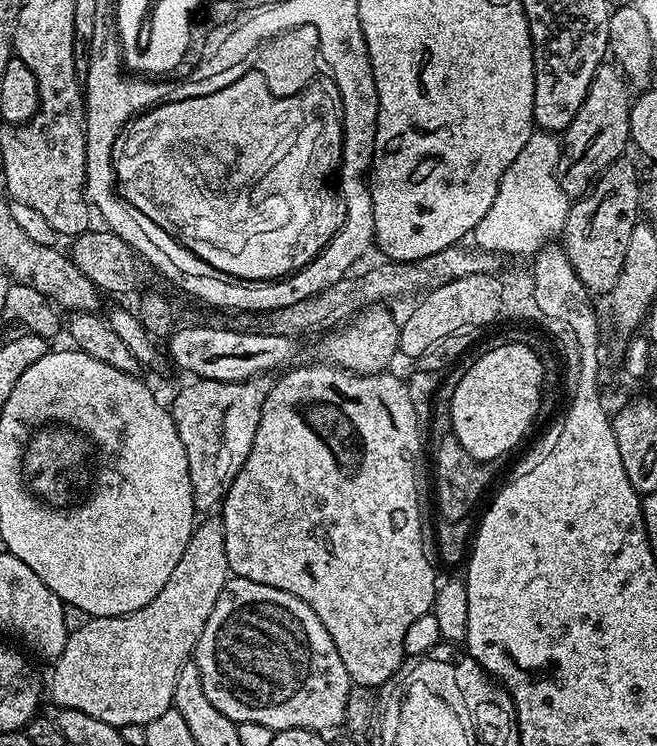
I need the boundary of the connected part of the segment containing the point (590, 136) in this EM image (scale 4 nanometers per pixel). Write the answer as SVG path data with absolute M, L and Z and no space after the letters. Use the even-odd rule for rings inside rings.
M615 63L600 64L582 106L578 106L578 114L574 114L570 126L562 133L559 182L569 198L583 196L595 184L597 176L630 148L630 95L626 83L624 73Z

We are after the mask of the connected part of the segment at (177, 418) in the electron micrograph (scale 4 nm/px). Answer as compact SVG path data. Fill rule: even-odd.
M261 374L234 382L196 378L188 383L192 384L173 398L170 411L178 438L182 438L186 449L194 506L197 513L212 514L223 505L234 478L238 478L238 470L242 470L254 446L252 434L274 380L271 375Z

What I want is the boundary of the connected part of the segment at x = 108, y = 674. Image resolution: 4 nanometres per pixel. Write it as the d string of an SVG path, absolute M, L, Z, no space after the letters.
M212 514L201 519L193 527L190 542L186 542L186 554L182 554L178 566L174 566L174 574L170 574L170 582L166 582L166 586L162 586L162 590L158 590L156 597L150 602L146 602L146 606L142 606L142 610L134 610L130 614L122 614L121 616L94 616L89 618L86 626L82 626L82 630L74 630L68 633L68 641L62 650L62 654L51 665L53 702L60 708L82 710L82 714L90 714L90 718L102 718L102 722L110 722L118 729L131 724L149 724L151 720L158 718L158 714L166 714L166 710L172 707L174 682L178 678L178 670L183 664L189 663L190 657L195 653L198 638L206 626L206 618L210 618L210 610L214 610L214 602L218 602L218 594L222 594L222 586L226 586L229 578L224 522L219 515Z

